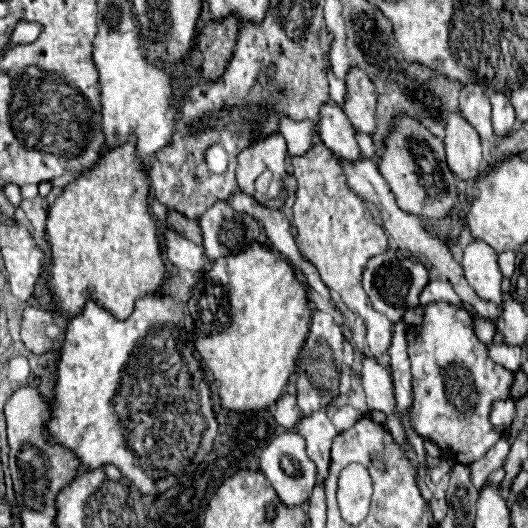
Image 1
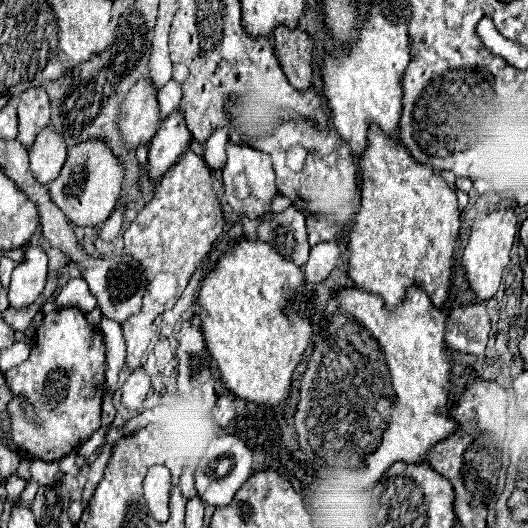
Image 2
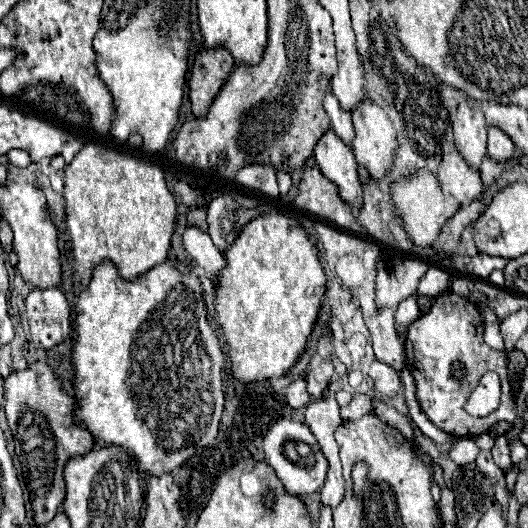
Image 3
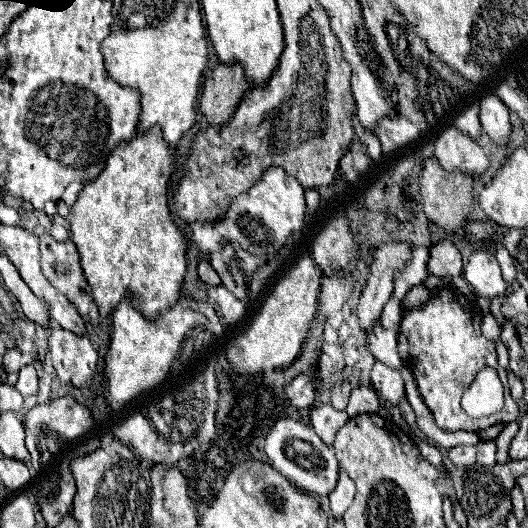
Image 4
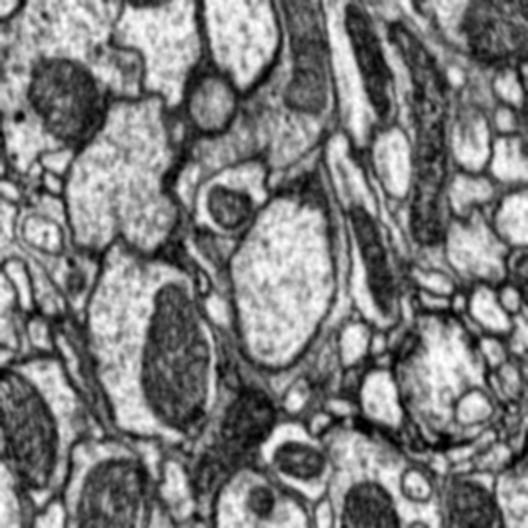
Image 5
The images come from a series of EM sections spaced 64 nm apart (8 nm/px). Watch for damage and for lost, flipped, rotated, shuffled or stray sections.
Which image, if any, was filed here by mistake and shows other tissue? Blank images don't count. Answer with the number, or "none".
none

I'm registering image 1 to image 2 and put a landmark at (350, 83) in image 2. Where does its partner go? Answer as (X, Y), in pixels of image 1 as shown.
(159, 83)

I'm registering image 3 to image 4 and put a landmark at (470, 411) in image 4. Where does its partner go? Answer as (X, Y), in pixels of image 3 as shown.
(466, 411)

